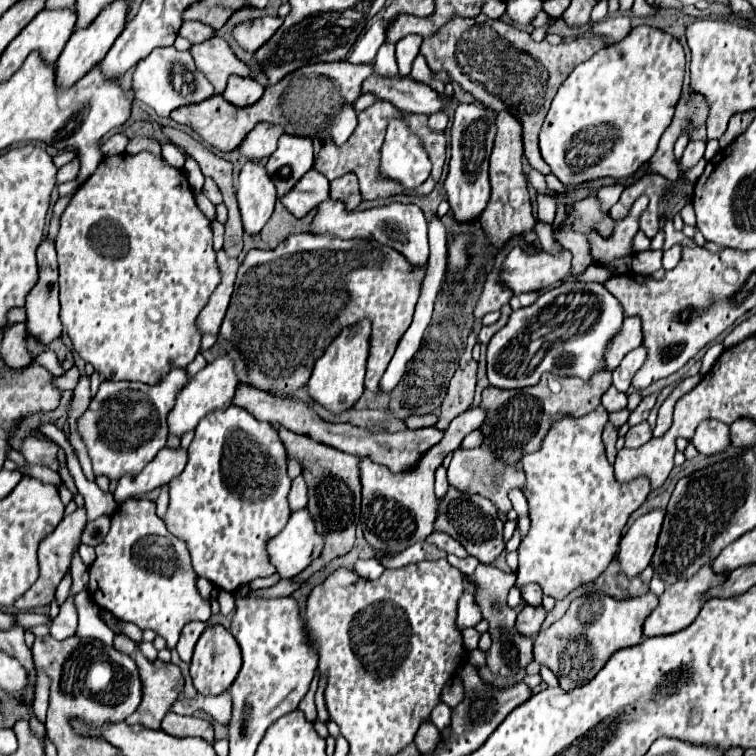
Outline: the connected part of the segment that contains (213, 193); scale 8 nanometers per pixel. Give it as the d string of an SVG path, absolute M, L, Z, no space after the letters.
M206 178L204 194L206 194L206 198L208 198L212 204L220 204L220 202L222 202L222 194L220 194L218 186L214 184L214 180L210 180L210 178Z

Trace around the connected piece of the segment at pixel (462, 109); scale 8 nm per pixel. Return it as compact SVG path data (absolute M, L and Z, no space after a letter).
M460 104L452 122L452 158L448 168L448 178L444 182L444 190L448 196L448 204L452 208L454 220L460 224L474 222L482 216L488 200L490 200L490 182L488 182L488 158L492 152L496 136L496 114L490 108L482 108L476 104Z

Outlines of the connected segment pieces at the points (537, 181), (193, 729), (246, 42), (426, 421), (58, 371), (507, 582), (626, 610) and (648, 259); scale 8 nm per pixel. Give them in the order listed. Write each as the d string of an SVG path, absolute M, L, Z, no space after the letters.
M531 169L528 175L529 182L539 193L552 195L554 190L550 189L545 182L545 177L540 174L538 171Z
M166 714L162 720L160 730L170 732L170 736L176 738L186 738L186 736L198 736L204 738L206 742L214 740L214 730L208 720L200 720L194 716L176 716L176 714Z
M260 18L234 28L234 38L246 52L256 52L282 26L282 18Z
M428 414L428 416L412 416L406 420L406 426L410 430L416 430L419 428L434 427L436 424L430 424L430 422L438 422L438 414Z
M44 350L40 356L36 356L36 358L34 358L34 364L44 366L44 368L50 370L54 376L62 376L62 374L64 374L64 370L62 370L62 366L60 366L60 362L58 362L58 358L56 358L56 354L54 354L52 350Z
M480 564L474 574L468 576L468 582L476 586L474 590L474 600L482 612L482 618L488 622L488 632L492 638L492 644L486 652L486 664L494 674L512 674L522 666L528 666L532 660L532 638L522 636L520 632L516 632L514 622L516 622L516 610L510 608L506 604L508 598L508 590L514 586L516 582L516 574L514 572L502 572L494 566L488 564Z
M652 592L616 600L606 594L588 594L576 598L566 614L554 622L548 630L542 630L534 640L534 660L548 666L562 690L572 690L586 680L592 680L610 660L610 656L622 648L636 646L642 640L642 624L650 610L658 606L658 596Z
M646 250L634 256L632 272L634 274L652 274L662 264L662 250Z

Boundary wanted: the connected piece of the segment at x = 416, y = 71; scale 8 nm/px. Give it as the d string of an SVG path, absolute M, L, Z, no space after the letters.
M418 56L414 60L410 78L414 78L416 82L422 82L426 86L430 86L432 90L438 90L438 96L444 96L444 84L440 80L436 80L436 76L430 72L430 68L428 68L428 64L426 64L426 60L422 56Z

